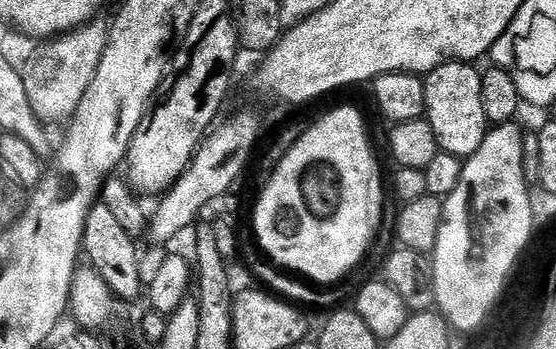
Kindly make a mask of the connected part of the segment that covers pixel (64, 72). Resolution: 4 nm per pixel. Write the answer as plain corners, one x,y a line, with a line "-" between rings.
91,23
50,42
25,73
27,97
36,116
47,125
57,119
70,120
95,79
108,43
108,30

